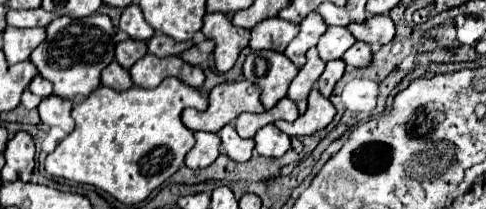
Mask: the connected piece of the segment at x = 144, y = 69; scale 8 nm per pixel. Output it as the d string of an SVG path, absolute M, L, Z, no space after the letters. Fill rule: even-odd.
M150 53L134 63L134 67L130 69L130 75L132 75L134 85L144 87L144 89L158 87L158 83L164 81L166 77L176 77L194 89L198 89L204 83L204 73L200 67L188 65L180 57L160 59Z

